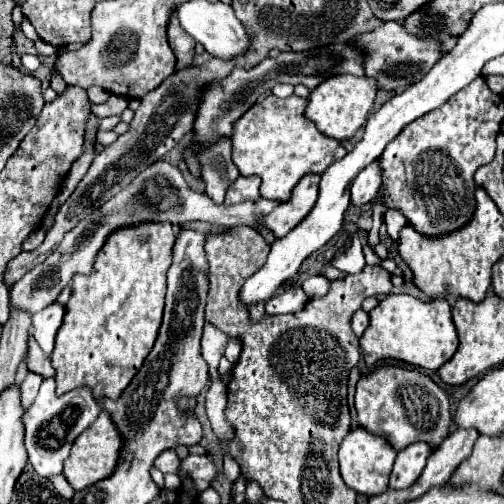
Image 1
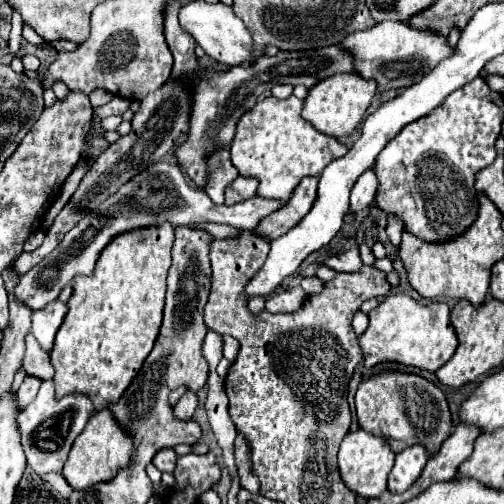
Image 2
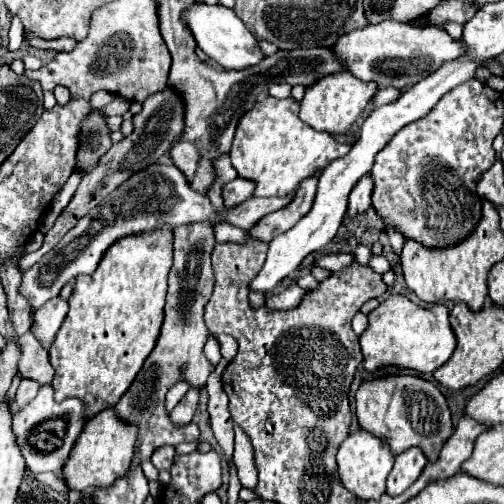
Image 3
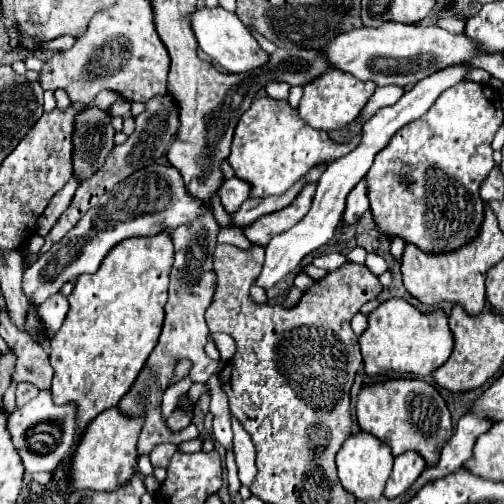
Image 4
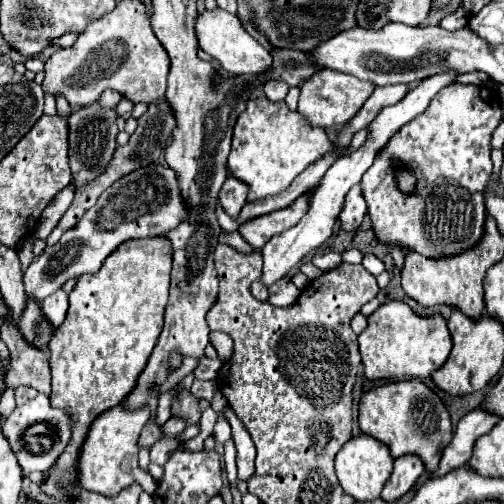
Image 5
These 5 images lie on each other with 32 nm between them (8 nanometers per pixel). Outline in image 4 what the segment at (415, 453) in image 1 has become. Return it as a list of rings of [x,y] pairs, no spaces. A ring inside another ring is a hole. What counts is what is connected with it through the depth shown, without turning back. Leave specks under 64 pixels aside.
[[[404,452],[402,456],[398,456],[394,460],[394,470],[386,482],[384,496],[396,498],[404,494],[416,482],[416,478],[422,474],[424,468],[426,468],[426,462],[418,452]]]

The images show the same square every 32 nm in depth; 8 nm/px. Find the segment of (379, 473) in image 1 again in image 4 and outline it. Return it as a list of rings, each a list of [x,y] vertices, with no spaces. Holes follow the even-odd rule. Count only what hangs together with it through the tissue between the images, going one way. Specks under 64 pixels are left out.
[[[358,432],[358,434],[350,436],[342,444],[340,452],[336,454],[336,468],[338,468],[340,484],[344,486],[346,492],[350,492],[352,496],[356,496],[358,500],[364,500],[364,502],[376,500],[382,496],[384,484],[392,472],[392,464],[394,464],[394,456],[392,456],[388,444],[384,444],[376,436],[368,436],[368,432]]]

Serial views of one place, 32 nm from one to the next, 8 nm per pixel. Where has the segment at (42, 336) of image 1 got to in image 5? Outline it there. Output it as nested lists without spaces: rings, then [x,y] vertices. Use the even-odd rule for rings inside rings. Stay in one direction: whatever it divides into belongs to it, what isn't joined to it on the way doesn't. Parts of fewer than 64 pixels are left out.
[[[62,288],[42,300],[42,312],[52,322],[54,328],[58,328],[64,322],[66,310],[68,310],[68,294]]]

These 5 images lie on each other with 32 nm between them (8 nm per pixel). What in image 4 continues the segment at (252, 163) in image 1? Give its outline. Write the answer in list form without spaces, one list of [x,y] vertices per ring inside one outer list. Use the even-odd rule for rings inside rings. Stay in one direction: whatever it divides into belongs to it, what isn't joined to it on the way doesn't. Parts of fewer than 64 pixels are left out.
[[[258,98],[250,104],[250,108],[240,116],[236,124],[228,162],[236,178],[246,180],[252,186],[250,198],[266,198],[274,194],[284,194],[312,166],[336,160],[352,152],[360,143],[361,136],[360,132],[348,143],[332,142],[324,130],[314,130],[312,126],[308,126],[300,118],[298,110],[290,108],[286,100]]]

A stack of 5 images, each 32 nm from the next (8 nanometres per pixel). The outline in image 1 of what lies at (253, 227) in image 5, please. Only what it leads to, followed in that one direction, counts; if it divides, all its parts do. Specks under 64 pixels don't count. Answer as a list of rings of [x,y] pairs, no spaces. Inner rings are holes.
[[[318,174],[304,176],[296,184],[296,188],[292,190],[290,200],[288,202],[282,202],[280,206],[276,206],[262,220],[262,226],[268,228],[270,232],[274,232],[276,238],[286,236],[296,224],[300,224],[306,218],[306,214],[316,204],[316,198],[318,198],[318,182],[320,182],[320,176]]]

